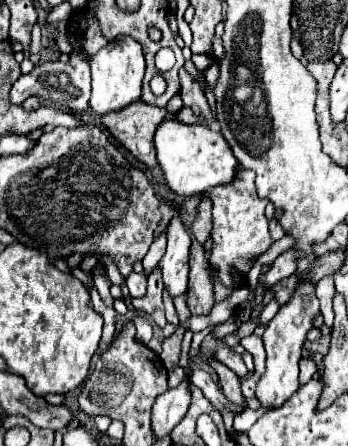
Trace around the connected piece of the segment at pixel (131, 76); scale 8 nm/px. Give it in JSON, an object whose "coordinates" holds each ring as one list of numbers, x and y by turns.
{"coordinates":[[118,37,118,39,108,41,96,55,88,55,84,49,80,49,78,53,90,63,90,75,92,75,90,107,98,115,120,111,126,105,140,99,142,77,144,77,144,55,142,55,142,47,138,45,138,41,130,37]]}

